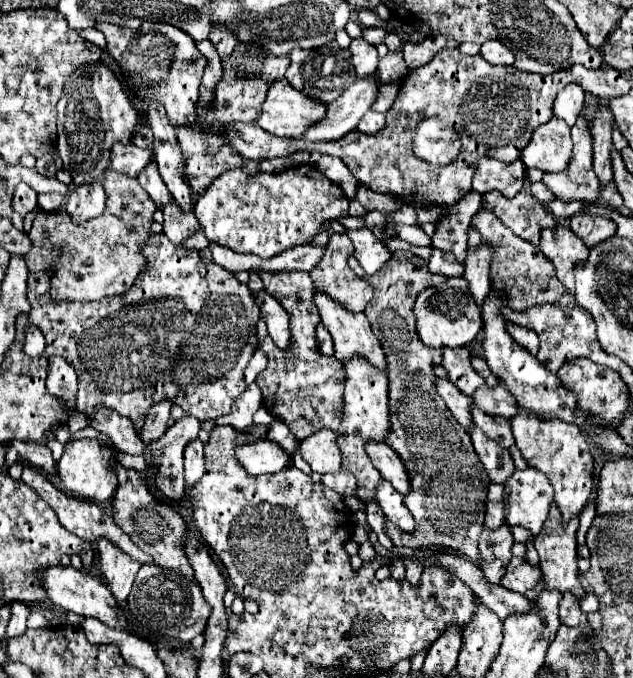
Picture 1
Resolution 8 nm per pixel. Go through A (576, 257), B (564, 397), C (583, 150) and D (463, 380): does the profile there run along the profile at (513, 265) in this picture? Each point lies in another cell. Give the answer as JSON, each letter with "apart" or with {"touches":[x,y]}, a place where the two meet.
{"A":{"touches":[554,268]},"B":{"touches":[499,297]},"C":"apart","D":"apart"}

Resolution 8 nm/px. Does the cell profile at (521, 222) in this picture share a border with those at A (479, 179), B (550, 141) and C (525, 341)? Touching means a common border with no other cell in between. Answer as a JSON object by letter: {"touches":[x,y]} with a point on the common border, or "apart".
{"A":{"touches":[503,194]},"B":"apart","C":"apart"}

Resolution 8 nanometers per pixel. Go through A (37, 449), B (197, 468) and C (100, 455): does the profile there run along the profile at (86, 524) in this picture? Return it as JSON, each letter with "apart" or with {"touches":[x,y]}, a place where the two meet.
{"A":{"touches":[35,468]},"B":"apart","C":{"touches":[83,499]}}

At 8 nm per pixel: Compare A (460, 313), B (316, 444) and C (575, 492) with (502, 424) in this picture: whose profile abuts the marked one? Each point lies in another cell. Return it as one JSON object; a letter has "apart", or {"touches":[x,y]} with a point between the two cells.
{"A":"apart","B":"apart","C":{"touches":[512,432]}}

